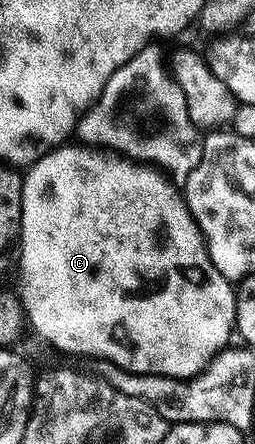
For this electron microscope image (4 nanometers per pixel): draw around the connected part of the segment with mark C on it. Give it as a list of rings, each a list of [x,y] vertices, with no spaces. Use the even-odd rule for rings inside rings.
[[[64,143],[59,147],[53,148],[51,151],[45,152],[36,158],[31,165],[27,166],[26,172],[23,174],[24,186],[22,187],[22,219],[20,220],[20,236],[18,238],[18,246],[20,245],[20,290],[18,296],[20,304],[24,307],[27,324],[32,325],[34,332],[38,333],[44,340],[49,341],[56,349],[61,349],[64,353],[81,353],[84,357],[101,357],[104,361],[113,361],[114,364],[126,373],[153,373],[162,377],[192,377],[195,373],[201,373],[209,363],[215,359],[216,354],[229,344],[228,341],[234,337],[236,327],[236,291],[233,282],[227,281],[222,275],[222,271],[218,271],[218,267],[214,267],[214,263],[208,254],[208,244],[204,242],[203,235],[196,225],[196,220],[190,215],[187,203],[184,202],[183,192],[178,188],[177,182],[173,181],[167,173],[147,164],[141,163],[136,159],[129,159],[119,153],[105,151],[99,147],[89,147],[83,143],[72,145],[73,143]]]

